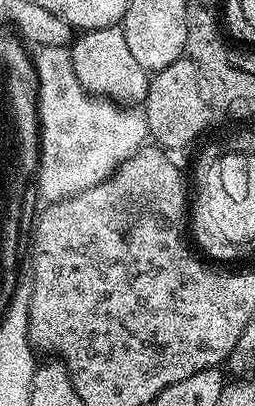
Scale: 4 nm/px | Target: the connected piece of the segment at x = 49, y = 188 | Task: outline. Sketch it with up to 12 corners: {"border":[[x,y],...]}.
{"border":[[34,51],[39,194],[85,192],[143,149],[139,108],[89,94]]}

